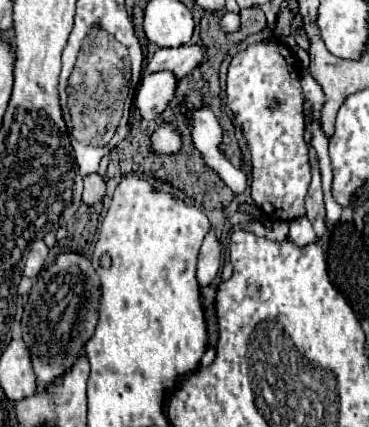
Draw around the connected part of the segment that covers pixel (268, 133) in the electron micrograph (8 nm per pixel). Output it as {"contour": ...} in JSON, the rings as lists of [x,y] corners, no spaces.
{"contour":[[[262,39],[232,57],[228,67],[226,105],[242,127],[252,155],[252,199],[270,215],[292,221],[304,217],[304,197],[312,179],[300,97],[300,69],[282,41]]]}

